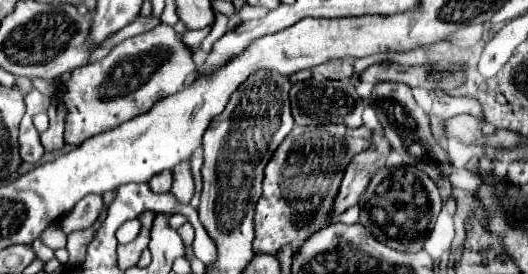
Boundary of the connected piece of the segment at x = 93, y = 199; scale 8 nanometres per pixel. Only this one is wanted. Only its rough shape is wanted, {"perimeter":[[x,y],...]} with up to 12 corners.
{"perimeter":[[89,194],[59,226],[65,234],[87,230],[97,222],[103,198]]}

